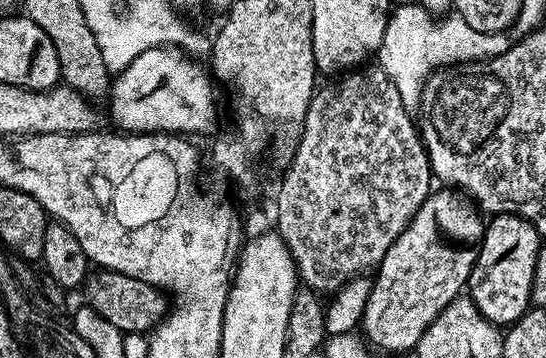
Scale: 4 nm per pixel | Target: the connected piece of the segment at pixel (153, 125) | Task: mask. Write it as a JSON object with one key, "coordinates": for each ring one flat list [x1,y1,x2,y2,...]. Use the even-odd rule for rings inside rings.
{"coordinates":[[159,47,141,53,114,76,109,92,111,119,123,133,170,133,196,137,215,127,212,80,199,75,196,60,179,47]]}

